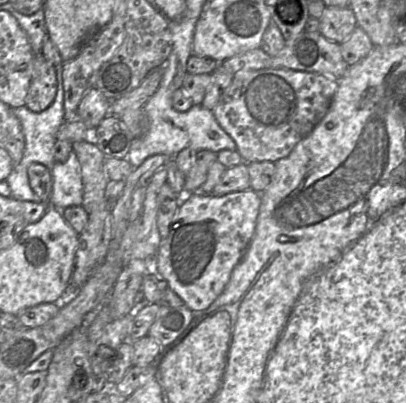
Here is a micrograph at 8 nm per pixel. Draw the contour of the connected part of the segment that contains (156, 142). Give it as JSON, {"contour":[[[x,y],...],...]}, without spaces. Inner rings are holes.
{"contour":[[[173,90],[168,99],[158,106],[157,116],[148,117],[144,132],[141,136],[133,138],[126,159],[133,168],[140,166],[148,157],[164,154],[176,156],[185,148],[192,148],[197,152],[208,150],[218,153],[221,150],[237,150],[234,140],[223,130],[211,110],[200,105],[192,105],[185,112],[178,112],[173,108]]]}

